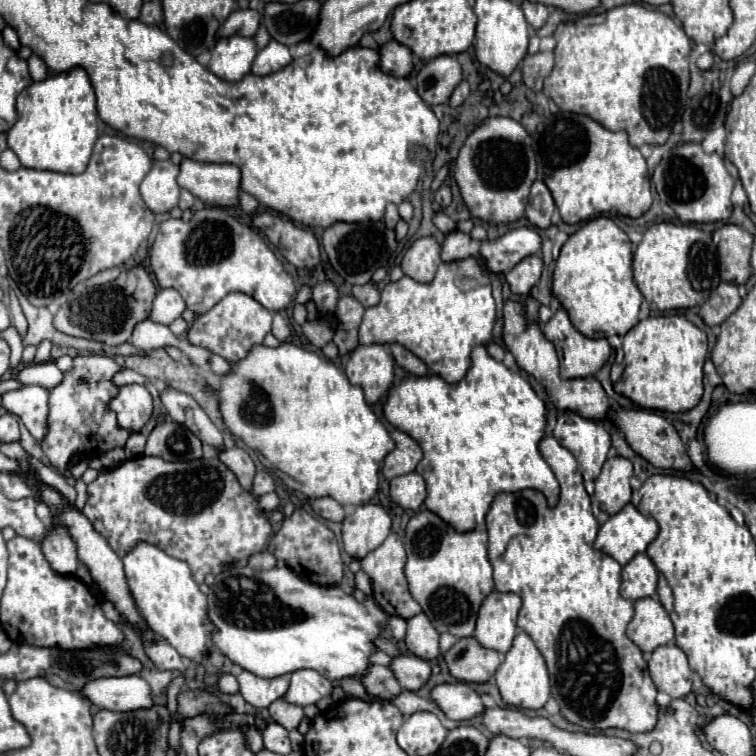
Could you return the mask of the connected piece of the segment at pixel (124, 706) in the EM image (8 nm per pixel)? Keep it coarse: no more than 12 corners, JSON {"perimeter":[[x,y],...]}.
{"perimeter":[[140,676],[94,680],[82,694],[112,712],[148,710]]}

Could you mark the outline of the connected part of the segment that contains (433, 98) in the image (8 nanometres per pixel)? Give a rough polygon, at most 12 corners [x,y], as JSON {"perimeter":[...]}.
{"perimeter":[[454,56],[428,60],[416,74],[416,92],[446,104],[462,80]]}

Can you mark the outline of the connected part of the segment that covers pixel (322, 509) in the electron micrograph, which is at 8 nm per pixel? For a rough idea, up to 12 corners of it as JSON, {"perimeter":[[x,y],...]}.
{"perimeter":[[332,498],[312,500],[312,510],[330,522],[344,520],[344,508]]}

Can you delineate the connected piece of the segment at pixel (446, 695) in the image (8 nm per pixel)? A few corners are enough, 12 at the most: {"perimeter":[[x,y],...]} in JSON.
{"perimeter":[[464,682],[438,684],[430,692],[452,720],[484,712],[480,696]]}

